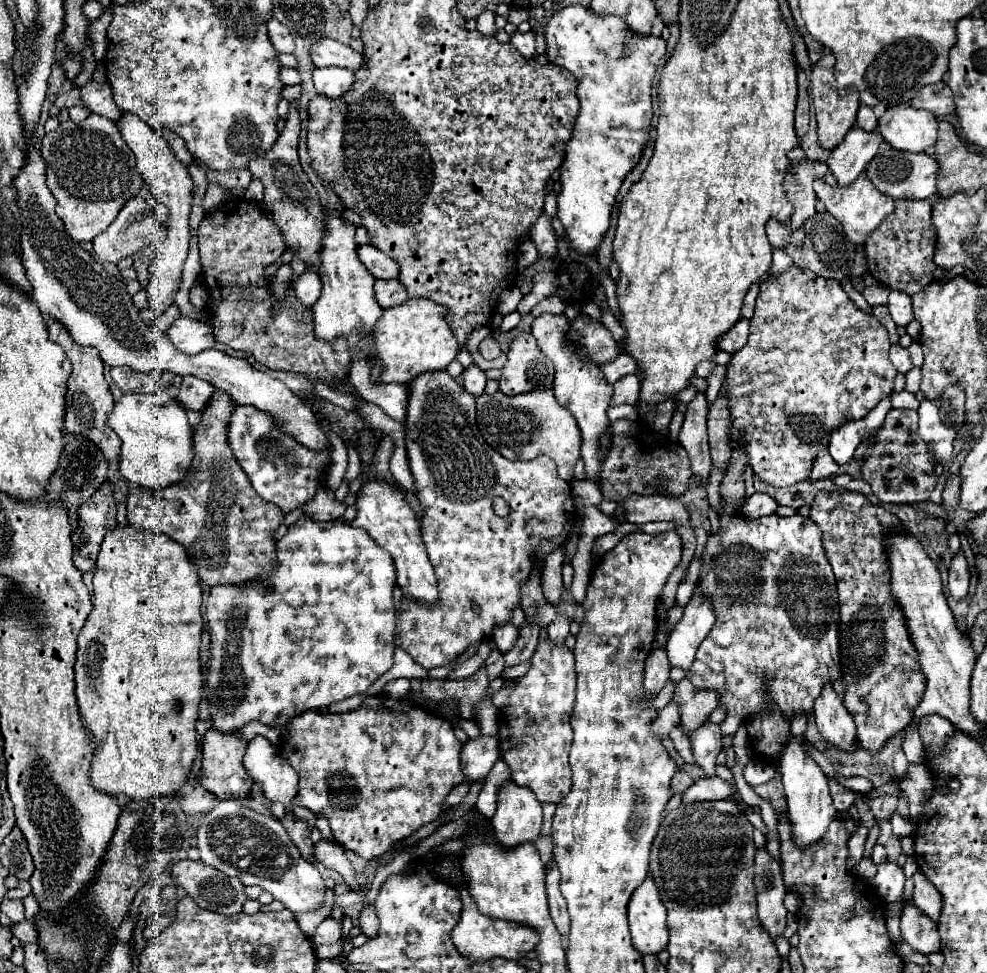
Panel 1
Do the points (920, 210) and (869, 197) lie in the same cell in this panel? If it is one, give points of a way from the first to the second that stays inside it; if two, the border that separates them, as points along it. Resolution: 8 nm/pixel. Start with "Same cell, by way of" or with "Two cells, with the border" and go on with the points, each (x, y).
Two cells, with the border (863, 246), (865, 239), (877, 229), (885, 220), (885, 217), (893, 213), (896, 202)

